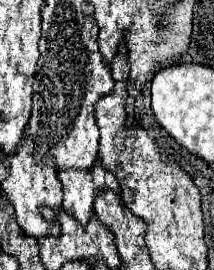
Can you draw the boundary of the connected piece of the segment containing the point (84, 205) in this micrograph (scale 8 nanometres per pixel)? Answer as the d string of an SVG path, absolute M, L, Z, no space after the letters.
M59 170L57 178L63 184L63 210L81 224L87 224L93 214L93 200L97 192L91 180L91 170Z

